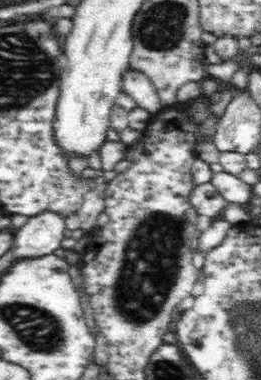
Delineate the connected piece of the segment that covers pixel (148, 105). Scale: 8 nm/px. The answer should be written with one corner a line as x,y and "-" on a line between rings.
128,68
121,77
121,89
137,102
137,107
145,109
151,115
164,106
157,88
141,70

